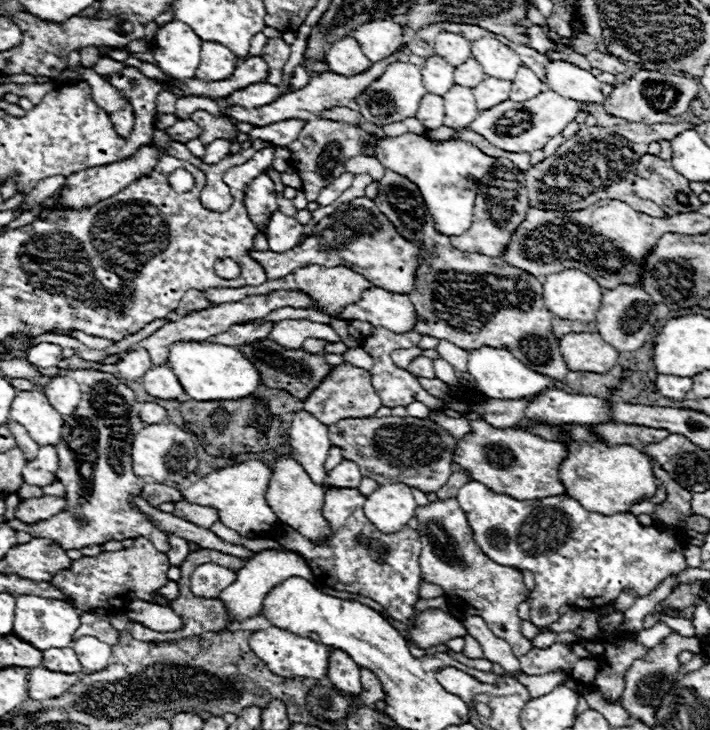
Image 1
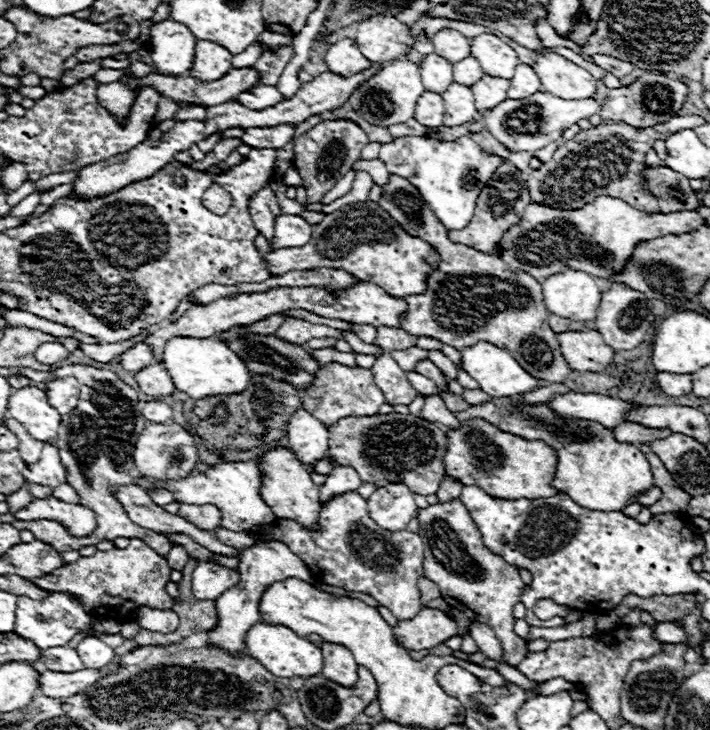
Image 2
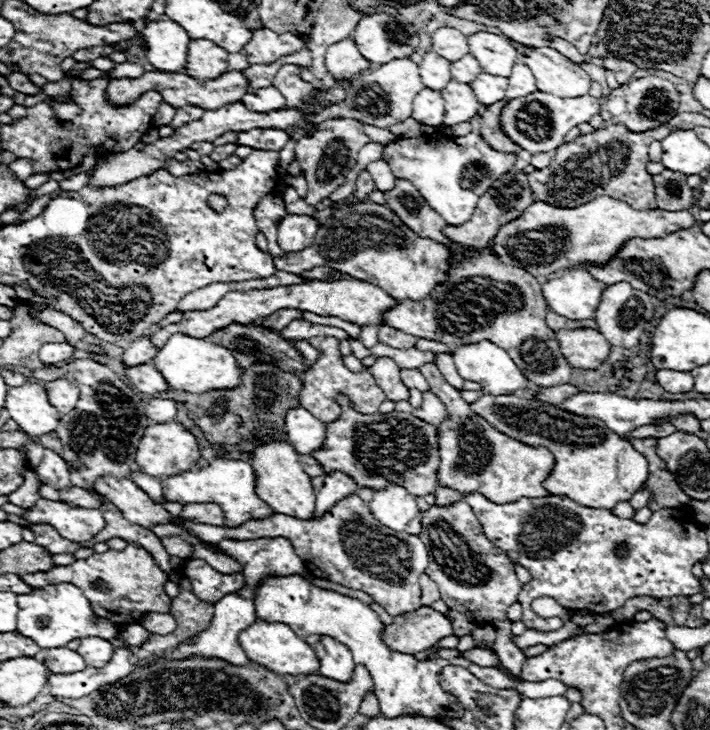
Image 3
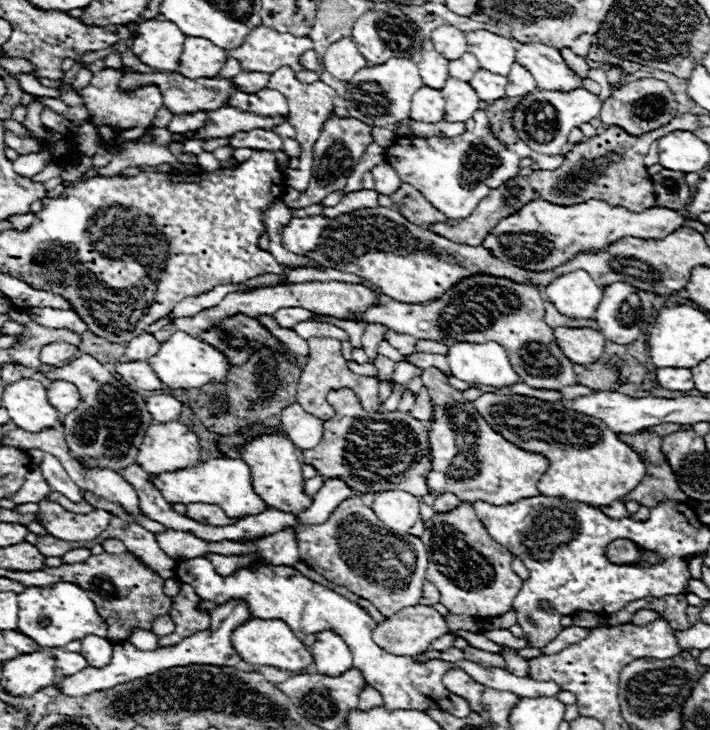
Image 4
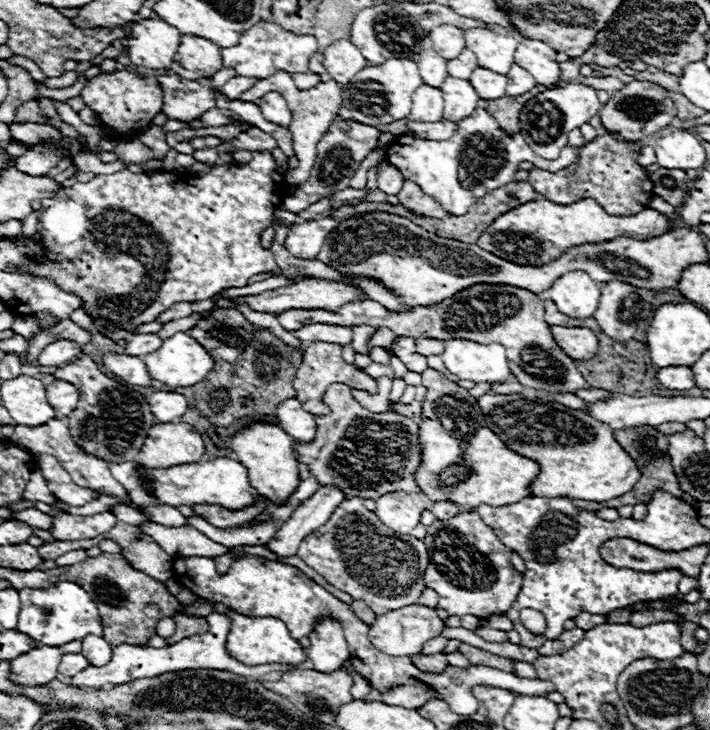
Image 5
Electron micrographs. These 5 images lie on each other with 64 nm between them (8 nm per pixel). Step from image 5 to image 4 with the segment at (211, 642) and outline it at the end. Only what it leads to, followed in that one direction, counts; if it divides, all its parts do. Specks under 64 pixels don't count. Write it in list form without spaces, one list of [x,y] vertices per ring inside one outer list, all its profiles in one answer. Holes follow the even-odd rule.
[[[228,600],[224,604],[218,604],[214,610],[212,610],[212,620],[210,620],[210,627],[204,632],[196,632],[188,638],[184,638],[180,644],[176,646],[168,646],[168,648],[158,648],[158,650],[138,650],[134,648],[132,644],[128,642],[122,642],[122,644],[116,644],[114,646],[114,654],[112,654],[112,660],[108,666],[104,668],[84,668],[82,672],[76,672],[72,676],[64,676],[56,686],[62,694],[66,696],[84,696],[84,694],[90,694],[94,690],[104,690],[104,688],[112,688],[112,686],[118,686],[118,684],[124,684],[128,680],[134,680],[134,678],[142,678],[142,676],[148,676],[148,674],[154,674],[154,672],[160,672],[160,670],[166,670],[166,668],[174,668],[174,666],[186,666],[186,664],[214,664],[214,666],[232,666],[232,668],[238,668],[238,670],[244,670],[244,672],[252,672],[252,670],[258,670],[256,666],[244,662],[240,658],[240,654],[236,654],[234,646],[232,646],[232,632],[248,622],[252,616],[250,616],[250,610],[248,610],[248,604],[244,600]]]

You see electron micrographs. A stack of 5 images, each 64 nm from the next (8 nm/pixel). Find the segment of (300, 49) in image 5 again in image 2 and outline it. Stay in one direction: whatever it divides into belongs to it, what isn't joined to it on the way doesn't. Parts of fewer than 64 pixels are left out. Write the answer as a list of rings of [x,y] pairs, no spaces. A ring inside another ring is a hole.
[[[264,30],[258,40],[262,42],[264,50],[272,50],[276,46],[292,46],[292,36],[284,36],[284,34],[278,34],[278,32],[270,32],[270,30]]]

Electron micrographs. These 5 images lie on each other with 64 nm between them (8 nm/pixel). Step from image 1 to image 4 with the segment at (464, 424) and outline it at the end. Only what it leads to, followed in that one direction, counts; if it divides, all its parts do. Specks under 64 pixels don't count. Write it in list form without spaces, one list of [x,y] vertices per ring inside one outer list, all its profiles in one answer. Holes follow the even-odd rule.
[[[426,388],[420,390],[416,404],[410,413],[416,420],[432,420],[432,400],[430,400],[430,394]]]

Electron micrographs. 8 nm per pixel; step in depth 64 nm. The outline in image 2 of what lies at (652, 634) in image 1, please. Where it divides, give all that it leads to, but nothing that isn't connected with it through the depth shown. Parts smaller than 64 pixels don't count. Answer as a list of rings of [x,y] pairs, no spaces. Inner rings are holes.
[[[658,622],[654,628],[654,638],[658,642],[674,642],[674,644],[676,642],[688,642],[688,634],[670,622]]]

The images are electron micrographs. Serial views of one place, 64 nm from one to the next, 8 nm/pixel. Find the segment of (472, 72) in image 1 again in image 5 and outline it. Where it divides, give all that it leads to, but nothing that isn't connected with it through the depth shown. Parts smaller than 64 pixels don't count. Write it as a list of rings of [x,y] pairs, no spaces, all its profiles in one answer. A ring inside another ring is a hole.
[[[466,48],[458,58],[448,62],[448,74],[452,74],[454,78],[470,78],[472,70],[478,68],[476,56]]]

